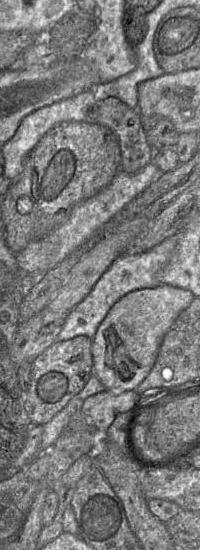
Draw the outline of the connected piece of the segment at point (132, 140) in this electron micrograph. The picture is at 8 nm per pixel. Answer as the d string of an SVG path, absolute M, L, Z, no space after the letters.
M106 97L96 102L89 111L89 122L112 131L119 142L121 170L133 174L152 162L154 149L146 139L137 110L116 97Z

